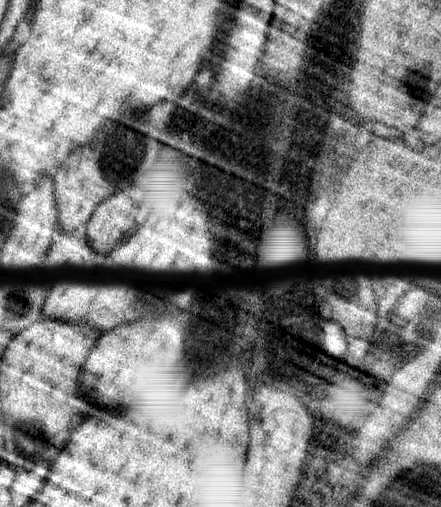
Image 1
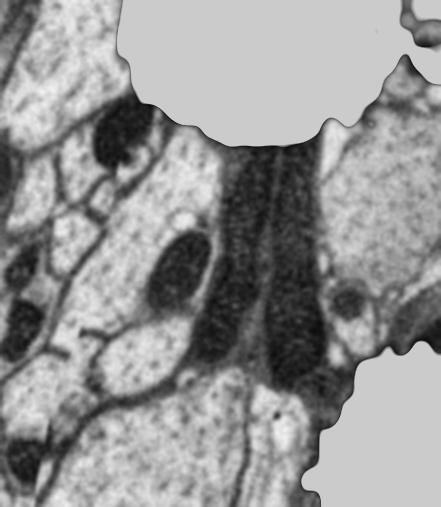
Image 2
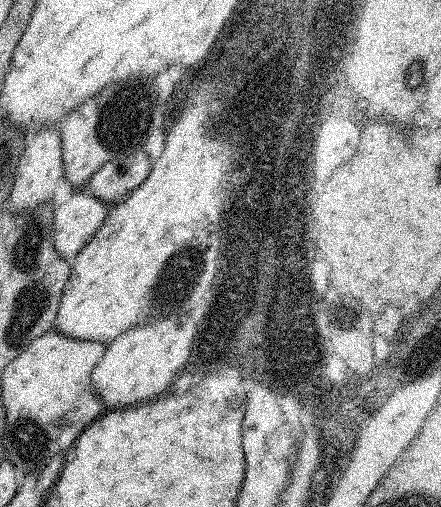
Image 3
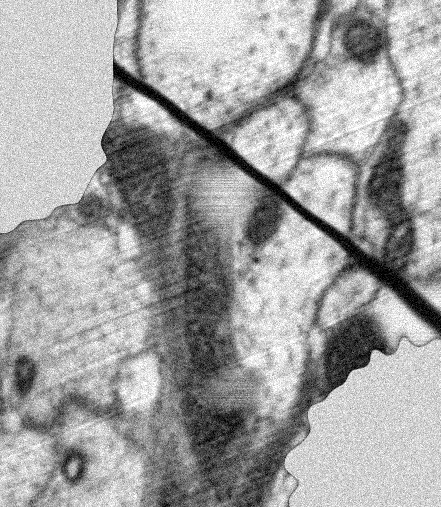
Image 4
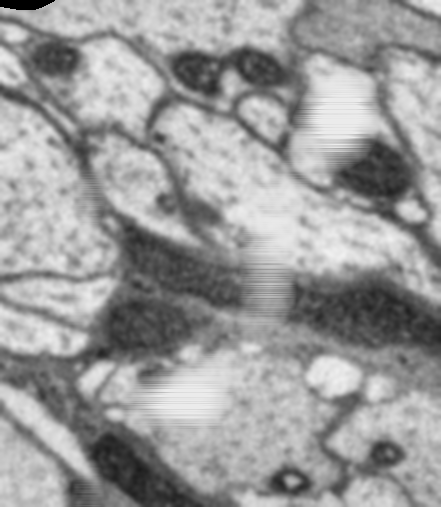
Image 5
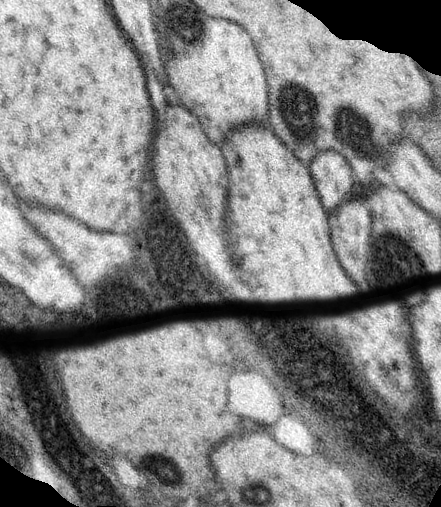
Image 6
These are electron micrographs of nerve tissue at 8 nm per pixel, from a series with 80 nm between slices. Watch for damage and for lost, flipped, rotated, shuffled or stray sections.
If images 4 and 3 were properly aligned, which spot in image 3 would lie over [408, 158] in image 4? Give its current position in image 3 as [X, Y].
[8, 310]

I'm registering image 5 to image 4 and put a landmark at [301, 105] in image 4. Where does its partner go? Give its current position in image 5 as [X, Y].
[91, 129]

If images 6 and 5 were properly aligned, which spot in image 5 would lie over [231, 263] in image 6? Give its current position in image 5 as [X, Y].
[219, 238]

